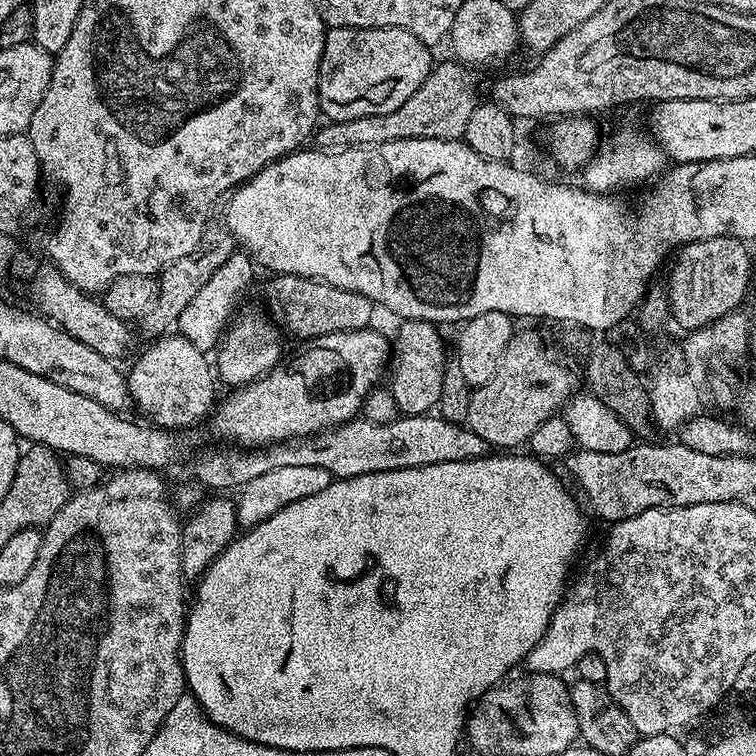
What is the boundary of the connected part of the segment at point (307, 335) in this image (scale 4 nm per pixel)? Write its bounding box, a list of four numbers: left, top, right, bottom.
[268,274,374,341]

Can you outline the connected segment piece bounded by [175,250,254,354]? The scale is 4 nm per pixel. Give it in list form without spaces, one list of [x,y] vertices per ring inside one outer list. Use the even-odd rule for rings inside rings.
[[[232,252],[230,258],[226,258],[226,262],[222,262],[222,266],[218,266],[218,270],[214,270],[214,274],[207,279],[206,286],[202,286],[202,290],[198,290],[198,294],[194,294],[194,298],[190,298],[190,302],[183,307],[182,314],[175,322],[179,335],[194,342],[194,346],[198,346],[198,350],[205,354],[211,353],[219,345],[221,336],[233,319],[232,307],[235,306],[236,299],[252,280],[252,268],[254,269],[254,261],[247,252]]]

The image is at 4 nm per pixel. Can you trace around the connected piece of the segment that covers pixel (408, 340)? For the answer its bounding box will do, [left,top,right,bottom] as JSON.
[390,320,450,416]

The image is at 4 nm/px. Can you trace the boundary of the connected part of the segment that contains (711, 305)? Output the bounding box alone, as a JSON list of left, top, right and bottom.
[666,236,752,332]

